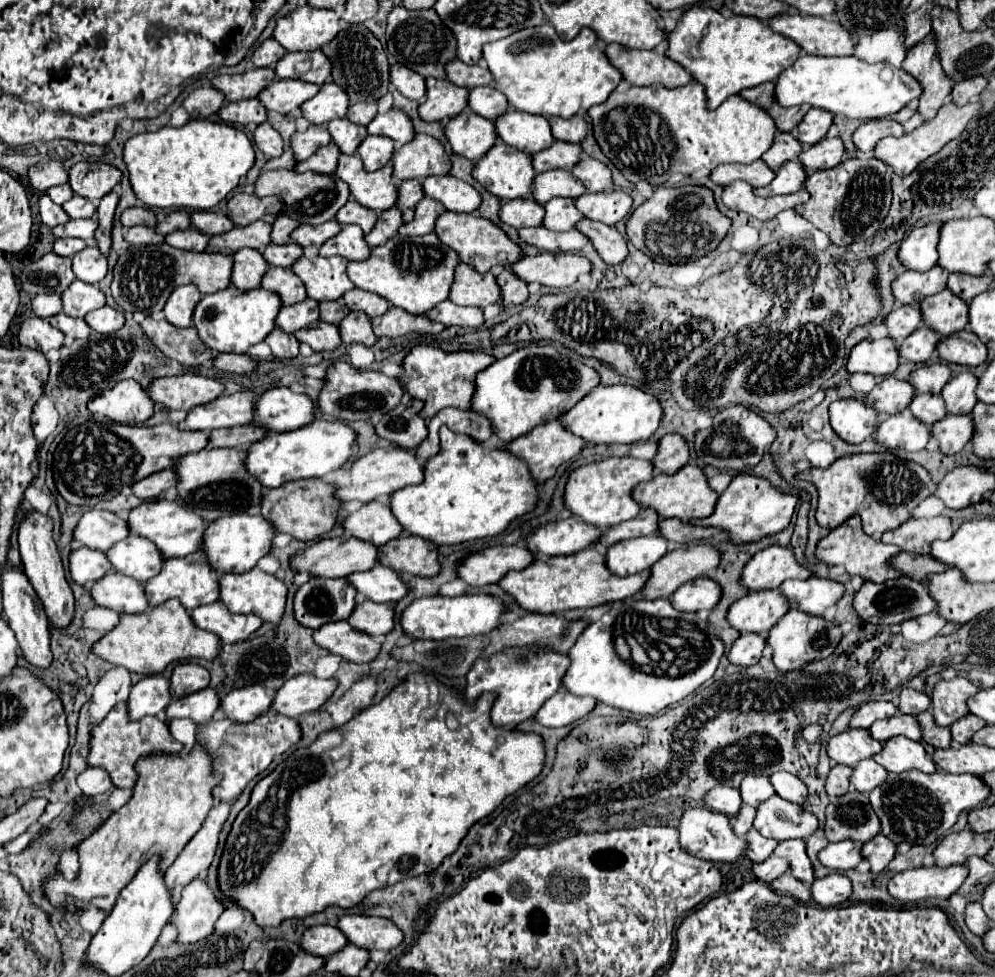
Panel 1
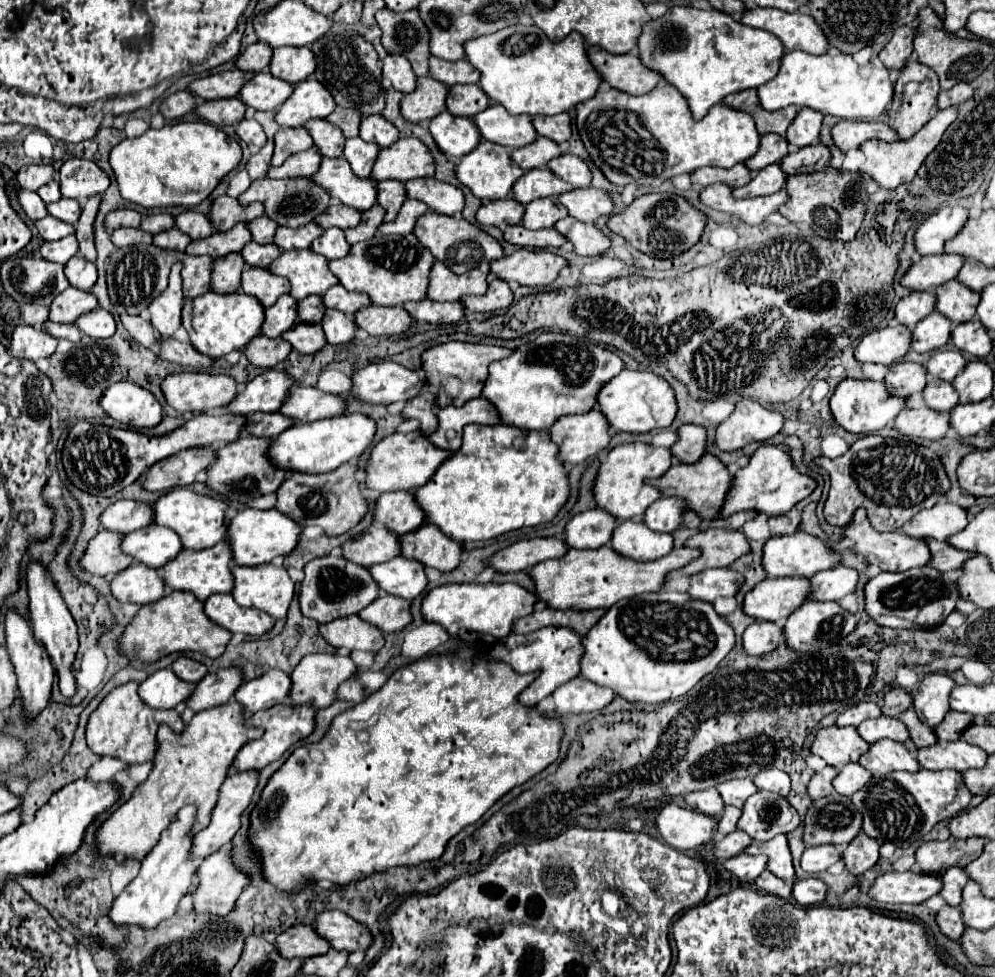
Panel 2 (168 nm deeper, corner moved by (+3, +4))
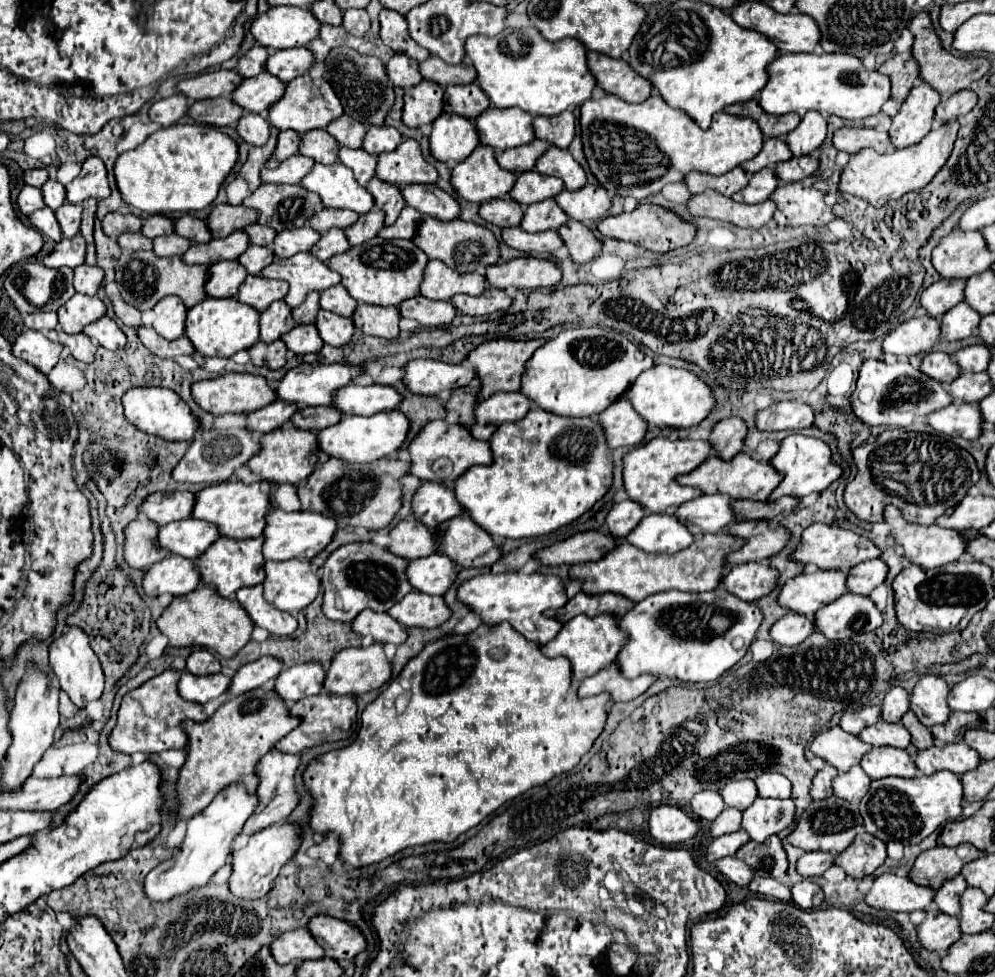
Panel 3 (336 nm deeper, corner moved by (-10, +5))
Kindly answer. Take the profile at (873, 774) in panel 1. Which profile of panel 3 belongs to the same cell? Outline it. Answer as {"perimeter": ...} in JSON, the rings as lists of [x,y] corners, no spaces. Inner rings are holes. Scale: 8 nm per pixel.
{"perimeter":[[[853,766],[849,772],[839,774],[833,780],[835,796],[843,798],[843,800],[849,800],[849,802],[861,800],[867,794],[869,786],[871,786],[871,778],[867,778],[867,774],[863,774],[861,766]]]}

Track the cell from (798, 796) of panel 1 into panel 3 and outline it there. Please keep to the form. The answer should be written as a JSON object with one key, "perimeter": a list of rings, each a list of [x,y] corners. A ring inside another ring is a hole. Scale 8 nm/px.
{"perimeter":[[[765,772],[759,778],[755,778],[755,784],[759,788],[759,796],[763,798],[789,798],[791,796],[791,782],[783,774]]]}

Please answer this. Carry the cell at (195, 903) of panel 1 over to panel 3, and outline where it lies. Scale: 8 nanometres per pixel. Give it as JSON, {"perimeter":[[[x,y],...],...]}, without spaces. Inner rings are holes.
{"perimeter":[[[277,824],[277,826],[267,826],[261,832],[253,834],[247,842],[245,848],[237,850],[231,854],[233,858],[233,874],[229,878],[229,890],[231,894],[237,894],[237,898],[247,898],[247,900],[257,900],[263,898],[271,890],[271,882],[279,874],[281,866],[291,860],[299,846],[299,828],[291,824]]]}

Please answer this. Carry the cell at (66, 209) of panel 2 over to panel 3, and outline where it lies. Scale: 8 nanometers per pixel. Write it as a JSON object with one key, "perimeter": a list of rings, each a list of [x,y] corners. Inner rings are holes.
{"perimeter":[[[69,202],[59,206],[59,210],[55,210],[55,216],[61,224],[61,230],[63,230],[65,238],[71,238],[71,236],[79,234],[81,214],[83,214],[83,206],[75,206],[75,204],[69,204]]]}

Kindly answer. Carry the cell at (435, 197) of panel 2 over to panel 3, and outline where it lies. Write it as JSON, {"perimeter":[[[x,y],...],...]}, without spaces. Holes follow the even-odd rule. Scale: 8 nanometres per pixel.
{"perimeter":[[[411,184],[403,188],[405,202],[413,208],[417,208],[421,214],[435,216],[439,220],[455,220],[459,218],[461,206],[449,192],[441,190],[437,184],[423,186],[423,184]]]}

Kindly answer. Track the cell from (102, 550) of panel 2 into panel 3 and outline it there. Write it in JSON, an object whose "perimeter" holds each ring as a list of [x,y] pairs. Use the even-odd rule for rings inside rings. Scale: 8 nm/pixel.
{"perimeter":[[[147,518],[133,520],[125,526],[125,546],[123,558],[131,568],[149,570],[155,562],[163,560],[167,550],[159,550],[157,546],[157,524]]]}

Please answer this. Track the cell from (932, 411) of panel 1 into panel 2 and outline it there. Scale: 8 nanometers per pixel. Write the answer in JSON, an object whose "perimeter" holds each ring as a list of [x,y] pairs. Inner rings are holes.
{"perimeter":[[[934,377],[924,389],[924,401],[934,411],[952,411],[958,405],[958,393],[952,383]]]}

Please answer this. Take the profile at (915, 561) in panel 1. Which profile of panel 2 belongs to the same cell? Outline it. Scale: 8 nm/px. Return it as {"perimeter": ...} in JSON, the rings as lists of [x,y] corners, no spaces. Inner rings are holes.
{"perimeter":[[[936,539],[930,541],[930,551],[932,551],[932,565],[938,571],[952,571],[952,569],[960,569],[964,565],[964,561],[968,561],[972,555],[976,553],[968,553],[968,551],[960,551],[956,547],[952,547],[950,543],[940,543]]]}

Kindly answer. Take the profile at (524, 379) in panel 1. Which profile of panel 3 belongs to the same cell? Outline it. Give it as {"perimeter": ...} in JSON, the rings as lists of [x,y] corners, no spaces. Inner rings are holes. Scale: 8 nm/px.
{"perimeter":[[[577,326],[559,332],[557,338],[535,350],[523,370],[519,392],[527,394],[533,406],[565,418],[597,416],[651,366],[653,360],[619,332],[601,326]]]}

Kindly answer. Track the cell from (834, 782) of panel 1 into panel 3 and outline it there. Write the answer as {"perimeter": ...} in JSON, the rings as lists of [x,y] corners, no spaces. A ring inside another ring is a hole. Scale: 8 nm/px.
{"perimeter":[[[825,766],[823,770],[817,772],[817,776],[813,778],[813,786],[811,786],[811,796],[813,800],[823,800],[827,796],[833,794],[831,790],[831,782],[837,776],[837,770],[833,766]]]}

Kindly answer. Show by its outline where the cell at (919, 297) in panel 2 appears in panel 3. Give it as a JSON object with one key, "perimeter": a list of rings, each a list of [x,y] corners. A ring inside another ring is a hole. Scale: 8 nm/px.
{"perimeter":[[[937,280],[921,294],[921,306],[931,318],[941,318],[947,310],[963,300],[963,280]]]}

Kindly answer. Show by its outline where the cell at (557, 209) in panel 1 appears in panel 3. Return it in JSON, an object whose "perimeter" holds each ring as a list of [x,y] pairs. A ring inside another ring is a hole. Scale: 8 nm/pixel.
{"perimeter":[[[543,200],[537,204],[529,204],[525,208],[525,216],[521,222],[521,228],[527,232],[543,232],[543,230],[557,230],[567,222],[567,214],[559,210],[559,204],[551,200]]]}

